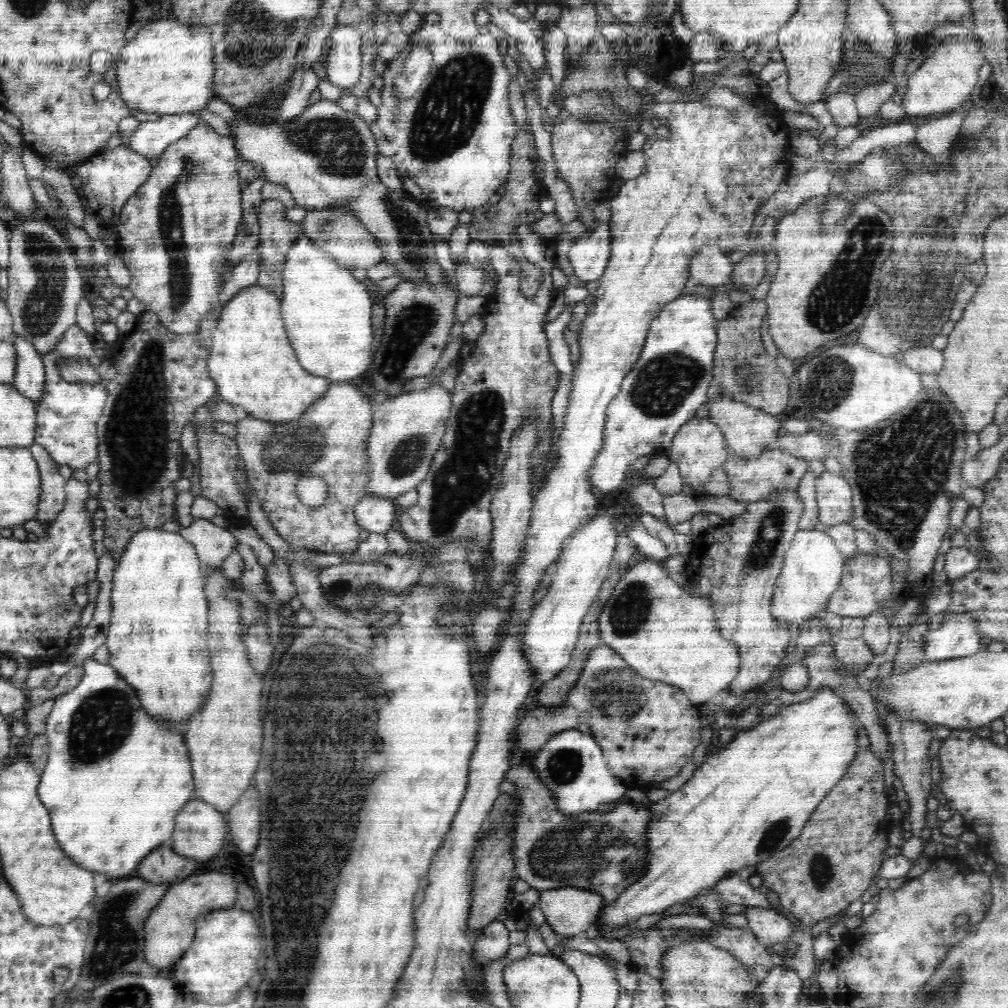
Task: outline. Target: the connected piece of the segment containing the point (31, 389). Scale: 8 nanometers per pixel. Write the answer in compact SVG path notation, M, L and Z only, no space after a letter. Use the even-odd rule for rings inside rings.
M14 333L14 345L16 345L16 372L13 386L32 402L40 402L43 398L46 384L45 366L41 353L24 340L24 337Z

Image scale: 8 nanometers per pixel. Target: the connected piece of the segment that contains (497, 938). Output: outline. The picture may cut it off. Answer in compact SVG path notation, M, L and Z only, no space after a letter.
M502 919L492 921L484 927L473 948L475 964L485 968L490 962L506 956L511 945L508 941L508 933L509 930L505 927Z

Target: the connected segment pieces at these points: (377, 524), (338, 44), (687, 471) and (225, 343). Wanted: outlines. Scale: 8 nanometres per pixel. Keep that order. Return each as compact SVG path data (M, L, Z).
M367 494L355 506L355 519L360 530L369 533L386 534L396 520L392 498L382 498L375 494Z
M336 24L329 34L330 48L322 66L327 78L340 90L349 90L358 82L362 70L364 35L351 25Z
M709 416L700 420L698 417L691 418L672 438L671 447L668 450L668 457L676 462L682 484L690 486L694 495L708 495L703 484L710 478L715 468L722 467L730 456L727 449L727 440L722 431L711 421Z
M257 284L244 288L232 296L220 311L220 318L212 332L212 348L207 362L211 379L218 387L218 396L231 405L241 406L249 416L276 423L298 420L312 402L327 394L331 381L304 372L298 364L281 317L281 299L272 291Z

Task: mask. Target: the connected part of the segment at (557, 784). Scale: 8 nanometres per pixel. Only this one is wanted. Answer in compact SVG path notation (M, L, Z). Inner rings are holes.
M564 730L539 749L531 762L539 779L555 798L558 810L568 816L582 812L606 811L626 796L627 786L614 776L604 764L603 749L590 733Z

